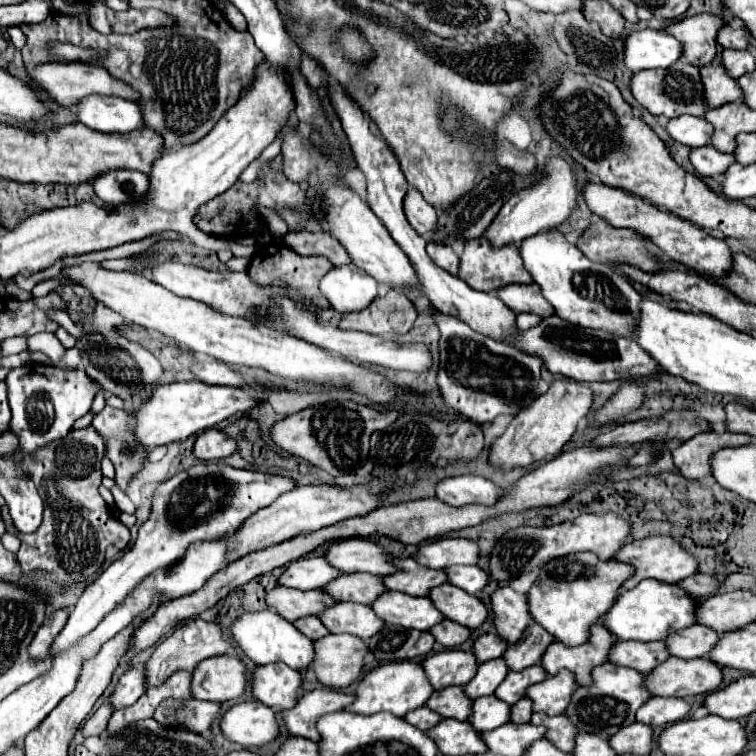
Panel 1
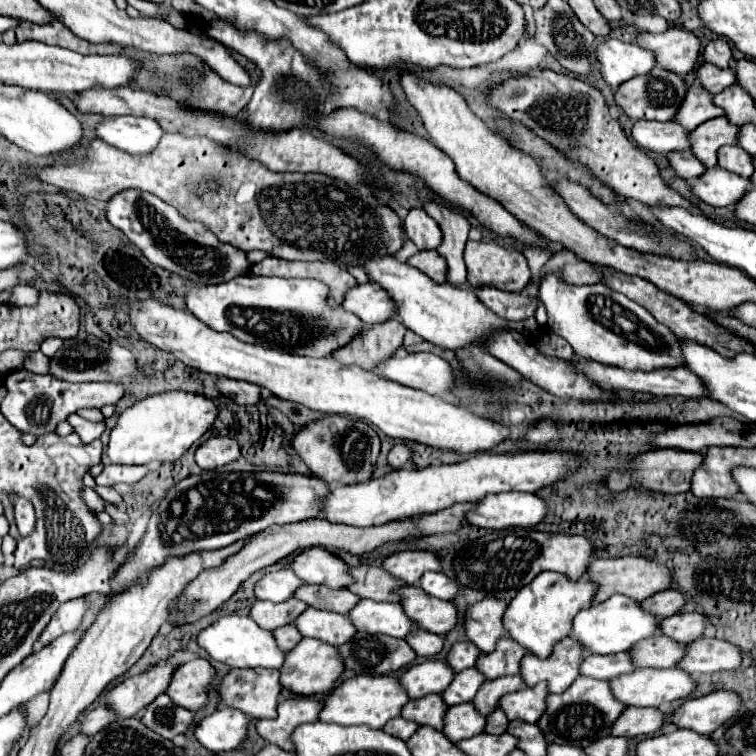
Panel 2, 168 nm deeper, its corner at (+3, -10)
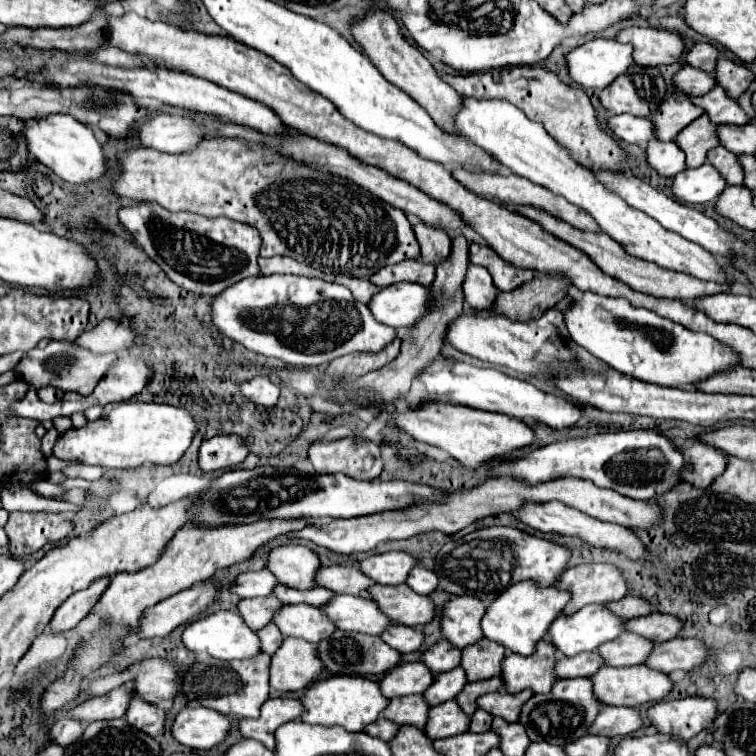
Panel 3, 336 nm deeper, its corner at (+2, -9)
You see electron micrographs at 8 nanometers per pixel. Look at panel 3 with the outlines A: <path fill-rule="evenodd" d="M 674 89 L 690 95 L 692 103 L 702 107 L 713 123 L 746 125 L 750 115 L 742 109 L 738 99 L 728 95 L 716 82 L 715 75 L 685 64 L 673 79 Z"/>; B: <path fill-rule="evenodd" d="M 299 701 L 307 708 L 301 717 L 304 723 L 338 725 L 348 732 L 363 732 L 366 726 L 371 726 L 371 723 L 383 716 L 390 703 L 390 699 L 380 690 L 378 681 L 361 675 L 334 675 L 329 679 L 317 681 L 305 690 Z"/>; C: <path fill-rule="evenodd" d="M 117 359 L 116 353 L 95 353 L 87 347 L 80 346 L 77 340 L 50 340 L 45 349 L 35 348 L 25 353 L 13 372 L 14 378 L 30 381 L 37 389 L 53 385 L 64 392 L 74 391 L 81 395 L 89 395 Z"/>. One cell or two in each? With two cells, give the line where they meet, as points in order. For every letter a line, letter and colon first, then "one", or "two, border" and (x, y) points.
A: two, border (717, 84), (705, 94), (690, 97)
B: one
C: one

